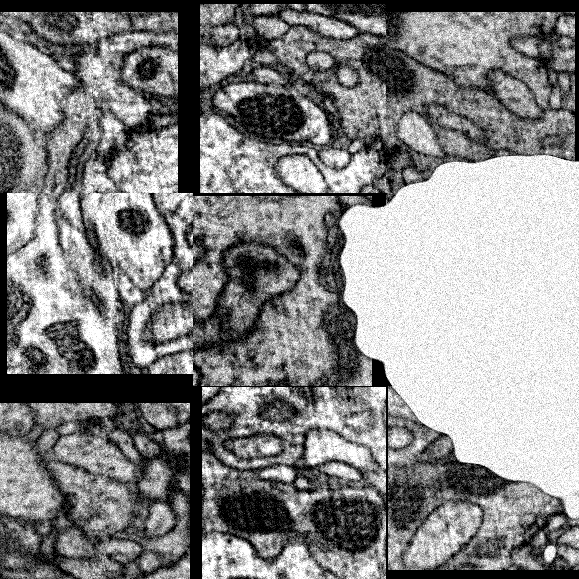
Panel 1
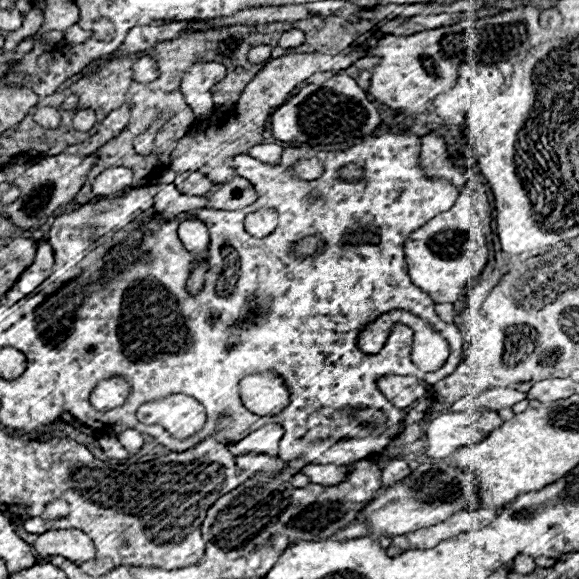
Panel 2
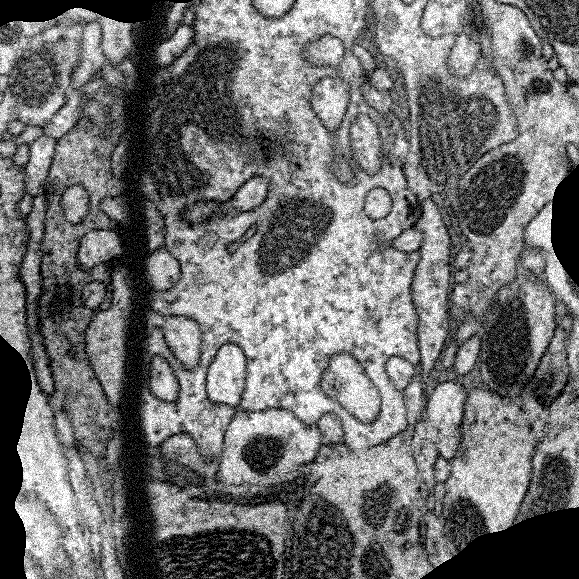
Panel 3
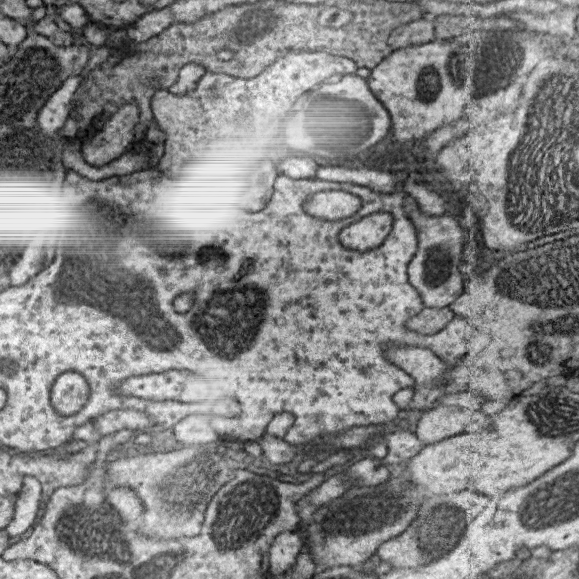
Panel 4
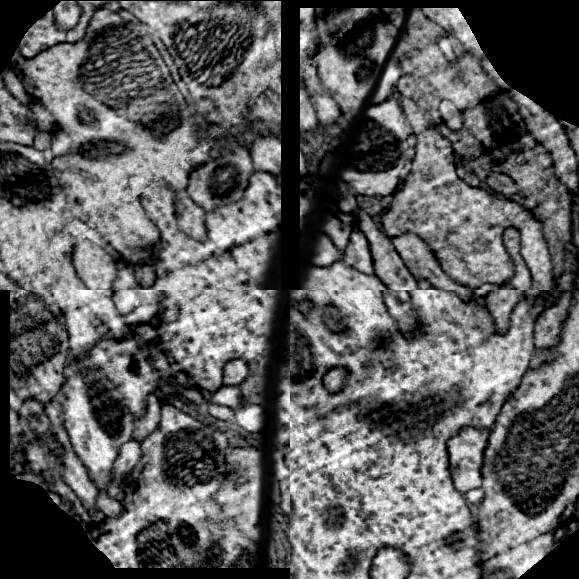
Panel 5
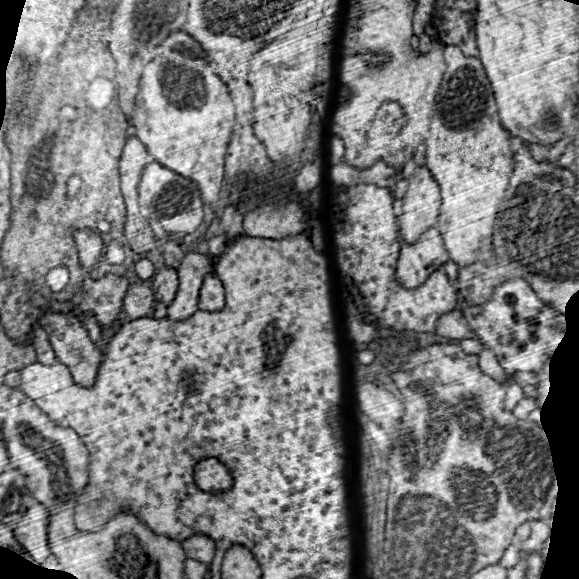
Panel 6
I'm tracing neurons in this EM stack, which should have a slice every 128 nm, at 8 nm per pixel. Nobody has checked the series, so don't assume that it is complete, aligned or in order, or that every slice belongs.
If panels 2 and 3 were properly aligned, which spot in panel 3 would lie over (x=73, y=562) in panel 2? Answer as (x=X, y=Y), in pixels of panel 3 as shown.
(x=495, y=15)

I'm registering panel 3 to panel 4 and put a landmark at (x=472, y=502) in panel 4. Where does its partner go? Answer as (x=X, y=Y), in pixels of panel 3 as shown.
(x=529, y=417)

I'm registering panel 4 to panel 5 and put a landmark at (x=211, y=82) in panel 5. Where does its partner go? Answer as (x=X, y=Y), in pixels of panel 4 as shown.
(x=508, y=217)

